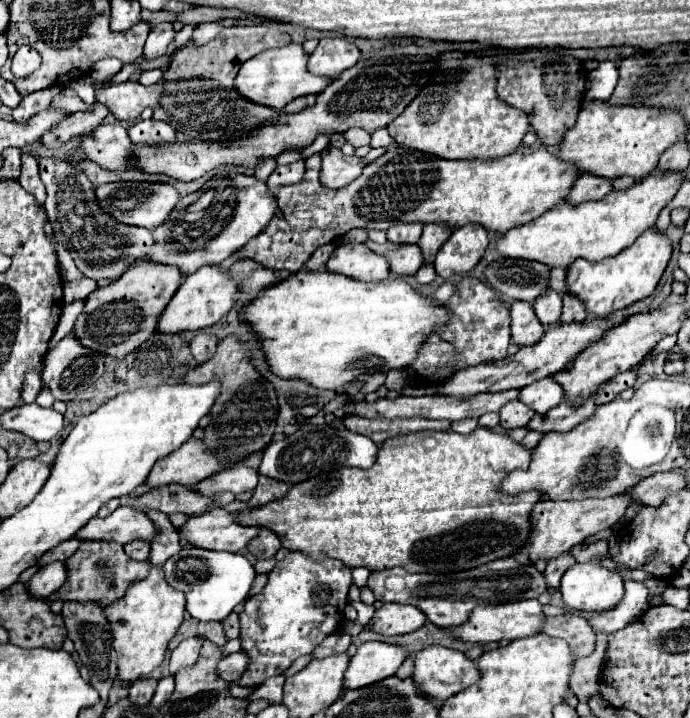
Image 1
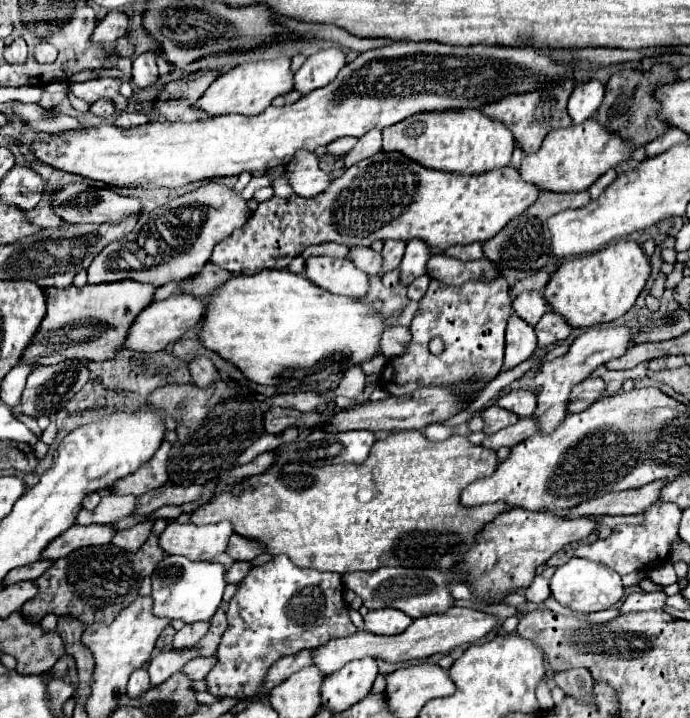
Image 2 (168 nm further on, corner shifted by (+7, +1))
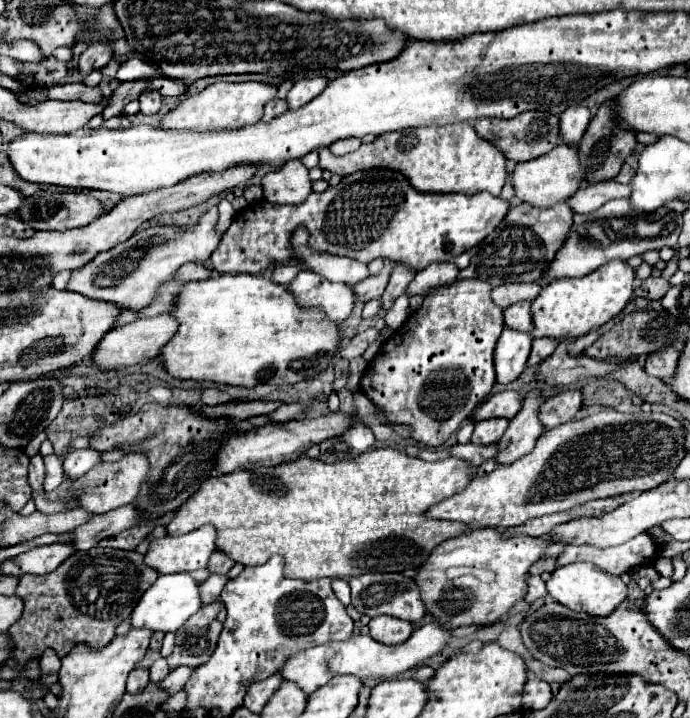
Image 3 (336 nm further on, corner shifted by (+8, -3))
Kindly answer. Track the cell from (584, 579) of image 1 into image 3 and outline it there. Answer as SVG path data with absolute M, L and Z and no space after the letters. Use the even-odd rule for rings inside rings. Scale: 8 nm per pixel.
M574 563L558 567L552 577L546 581L548 593L572 611L582 611L588 615L610 615L624 599L626 599L626 585L620 577L602 571L592 563Z

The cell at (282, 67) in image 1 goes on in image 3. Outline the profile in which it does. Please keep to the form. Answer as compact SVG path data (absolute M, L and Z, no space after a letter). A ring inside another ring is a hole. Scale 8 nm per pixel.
M240 81L240 83L212 83L204 91L186 97L176 109L172 109L160 123L168 129L190 129L190 131L210 131L220 127L242 127L252 125L262 119L264 105L276 99L278 87L262 81Z

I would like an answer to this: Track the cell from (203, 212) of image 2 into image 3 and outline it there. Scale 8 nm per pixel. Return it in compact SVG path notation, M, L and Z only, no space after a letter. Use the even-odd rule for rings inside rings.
M218 207L208 209L200 223L192 229L182 229L178 225L150 225L134 233L128 241L120 243L116 249L96 255L80 271L72 271L70 283L66 289L82 293L90 299L110 301L122 309L142 309L152 299L156 299L160 287L168 283L174 273L190 261L208 261L214 249L218 247L222 233L216 231L218 225Z

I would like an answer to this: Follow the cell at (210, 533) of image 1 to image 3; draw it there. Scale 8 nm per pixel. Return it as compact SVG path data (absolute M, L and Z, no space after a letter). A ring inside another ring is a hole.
M202 525L186 535L166 535L162 539L154 539L144 561L148 561L150 567L156 567L160 573L196 571L208 565L214 551L216 527Z

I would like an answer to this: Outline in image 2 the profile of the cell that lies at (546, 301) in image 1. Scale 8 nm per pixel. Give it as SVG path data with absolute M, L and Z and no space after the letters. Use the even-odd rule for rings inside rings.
M525 291L515 297L513 311L529 325L535 325L547 311L547 303L537 291Z

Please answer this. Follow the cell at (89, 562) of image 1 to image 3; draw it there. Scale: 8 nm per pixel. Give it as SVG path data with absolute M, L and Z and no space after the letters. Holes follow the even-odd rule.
M92 547L88 551L72 553L56 571L46 575L24 575L20 577L16 595L24 599L22 617L8 629L14 641L14 659L22 665L30 657L40 657L46 647L52 647L58 657L64 657L74 645L88 643L92 647L108 645L116 627L134 611L144 591L156 581L158 571L144 563L144 555L138 551L120 551L120 549L102 549Z

